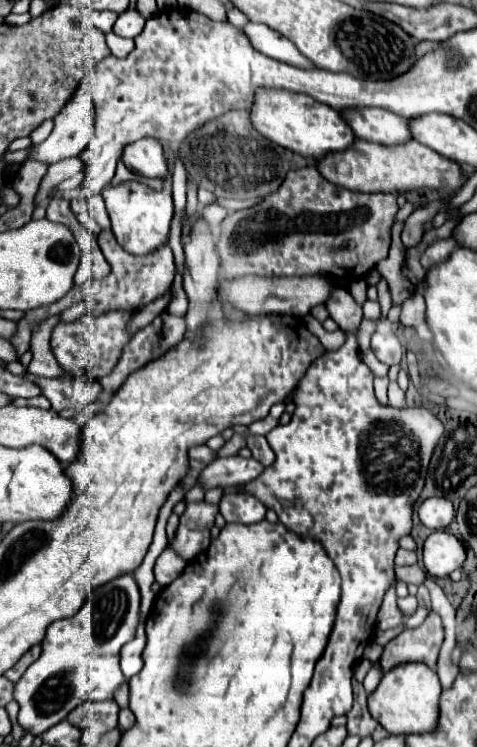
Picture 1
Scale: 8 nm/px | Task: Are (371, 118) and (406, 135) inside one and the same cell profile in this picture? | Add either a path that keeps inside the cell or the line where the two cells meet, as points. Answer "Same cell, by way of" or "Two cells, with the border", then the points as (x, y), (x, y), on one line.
Same cell, by way of (389, 127)

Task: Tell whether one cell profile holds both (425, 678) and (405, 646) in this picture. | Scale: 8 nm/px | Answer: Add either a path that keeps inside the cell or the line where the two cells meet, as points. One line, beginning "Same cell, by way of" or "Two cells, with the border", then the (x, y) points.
Two cells, with the border (384, 673), (391, 672), (391, 669), (394, 669), (395, 667), (411, 663), (425, 664), (428, 665), (431, 669), (435, 670)

